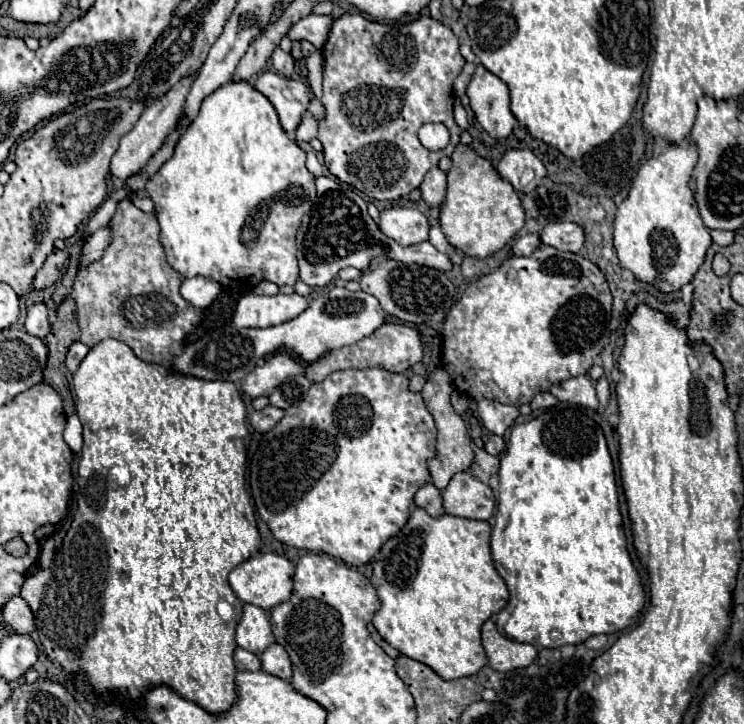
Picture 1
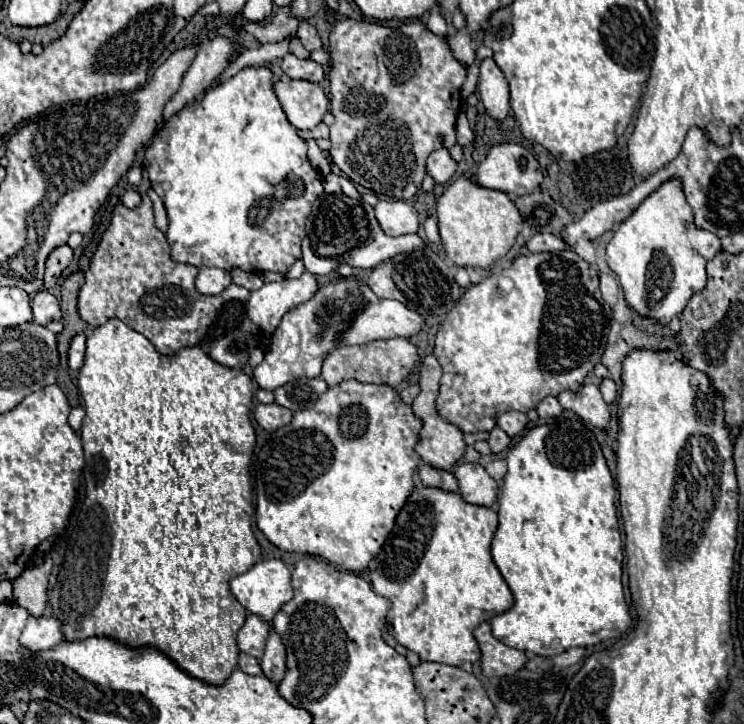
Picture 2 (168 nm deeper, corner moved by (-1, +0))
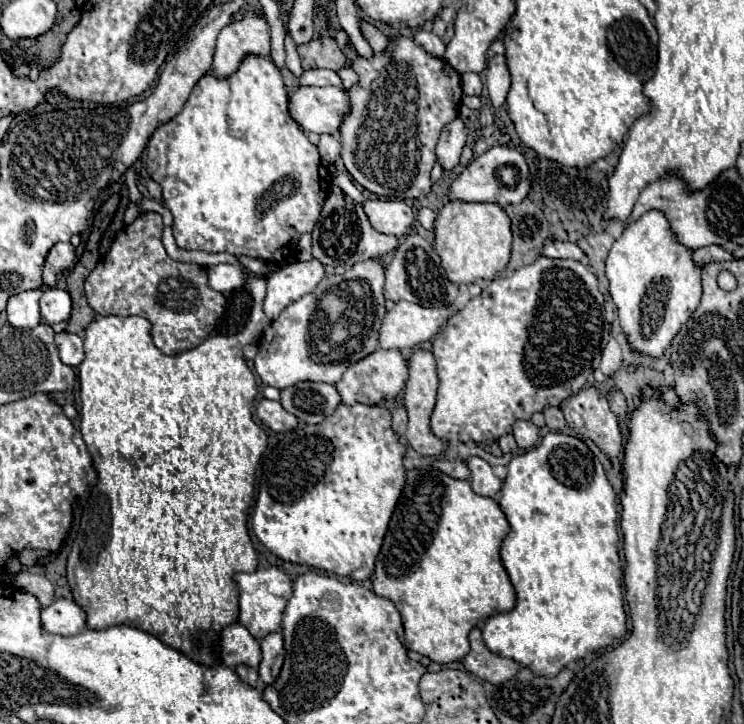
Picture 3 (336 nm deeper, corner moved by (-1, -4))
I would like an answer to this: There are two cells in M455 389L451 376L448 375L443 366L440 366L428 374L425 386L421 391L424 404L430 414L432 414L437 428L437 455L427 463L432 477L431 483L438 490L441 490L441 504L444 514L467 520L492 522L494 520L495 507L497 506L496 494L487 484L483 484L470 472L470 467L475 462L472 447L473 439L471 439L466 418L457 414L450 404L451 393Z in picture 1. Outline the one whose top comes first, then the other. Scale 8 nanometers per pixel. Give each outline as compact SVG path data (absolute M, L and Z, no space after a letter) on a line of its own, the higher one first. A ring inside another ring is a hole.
M443 366L436 367L427 376L427 381L423 387L421 394L426 408L432 414L433 420L437 428L437 455L428 463L428 470L432 477L431 483L438 488L444 490L448 486L452 477L460 472L470 472L470 467L474 465L475 455L472 447L472 440L466 418L457 414L452 408L451 393L456 388L452 383L451 376L448 375Z
M460 472L441 491L441 504L444 514L492 522L497 506L495 496L491 488L475 478L471 472Z

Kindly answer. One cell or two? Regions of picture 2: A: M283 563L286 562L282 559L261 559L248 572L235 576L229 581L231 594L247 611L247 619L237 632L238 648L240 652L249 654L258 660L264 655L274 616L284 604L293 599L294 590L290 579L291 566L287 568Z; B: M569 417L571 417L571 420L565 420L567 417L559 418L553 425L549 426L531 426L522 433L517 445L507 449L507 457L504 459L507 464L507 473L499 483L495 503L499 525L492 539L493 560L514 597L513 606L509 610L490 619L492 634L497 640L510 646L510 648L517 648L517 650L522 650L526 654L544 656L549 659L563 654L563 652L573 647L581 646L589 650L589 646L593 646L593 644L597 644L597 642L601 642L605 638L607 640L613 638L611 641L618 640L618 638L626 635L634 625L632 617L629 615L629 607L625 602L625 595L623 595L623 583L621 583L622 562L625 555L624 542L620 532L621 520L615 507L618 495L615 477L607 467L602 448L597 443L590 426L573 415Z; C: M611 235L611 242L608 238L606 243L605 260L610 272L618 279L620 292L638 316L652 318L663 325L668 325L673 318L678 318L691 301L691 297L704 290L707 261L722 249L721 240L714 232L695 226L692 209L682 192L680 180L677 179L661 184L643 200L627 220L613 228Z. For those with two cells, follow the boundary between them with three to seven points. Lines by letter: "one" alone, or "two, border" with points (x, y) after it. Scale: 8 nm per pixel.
A: two, border (247, 614), (253, 613), (258, 615), (270, 624)
B: one
C: one

